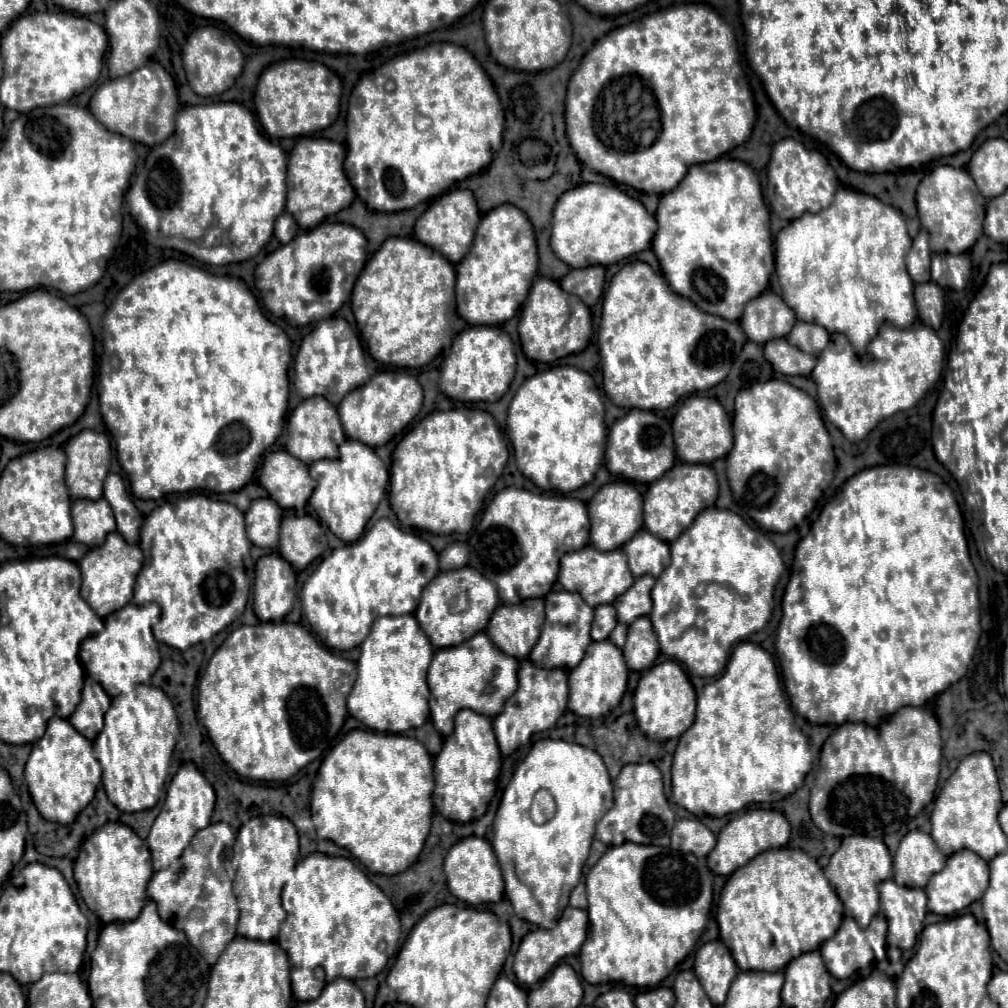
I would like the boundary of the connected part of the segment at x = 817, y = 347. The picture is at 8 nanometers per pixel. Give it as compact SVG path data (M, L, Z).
M797 322L795 328L791 330L791 336L787 336L787 340L807 354L819 356L823 348L829 344L829 332L817 324Z

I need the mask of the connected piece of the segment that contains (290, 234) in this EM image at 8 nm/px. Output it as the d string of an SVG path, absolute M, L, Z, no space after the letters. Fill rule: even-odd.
M281 214L281 216L275 220L275 238L277 238L281 244L291 242L297 234L299 234L299 226L295 224L295 220L293 220L291 214Z

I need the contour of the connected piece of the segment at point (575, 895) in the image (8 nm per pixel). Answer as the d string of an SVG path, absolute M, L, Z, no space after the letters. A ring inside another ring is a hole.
M583 880L571 892L571 906L573 908L587 908L587 896L585 896L585 884L583 884Z

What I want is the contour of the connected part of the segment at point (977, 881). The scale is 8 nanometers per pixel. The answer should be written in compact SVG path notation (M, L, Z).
M955 852L953 856L947 858L947 864L941 872L937 872L935 876L931 876L929 884L925 886L925 892L927 892L927 908L929 912L935 912L935 914L941 914L941 916L953 916L961 910L965 910L971 902L979 900L985 892L989 884L989 866L987 862L977 856L975 852Z

